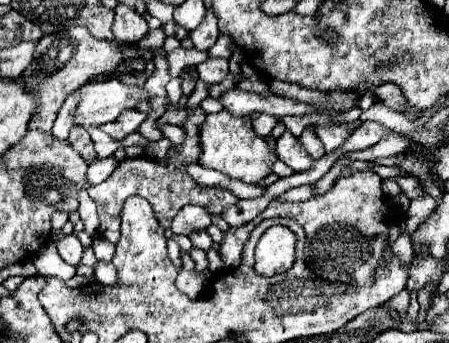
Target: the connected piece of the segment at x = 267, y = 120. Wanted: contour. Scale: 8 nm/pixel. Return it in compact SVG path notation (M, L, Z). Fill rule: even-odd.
M261 112L257 118L253 118L253 120L251 120L251 124L253 124L255 134L257 134L257 136L261 136L261 138L265 138L265 136L269 136L269 132L275 128L275 124L277 124L277 116Z

